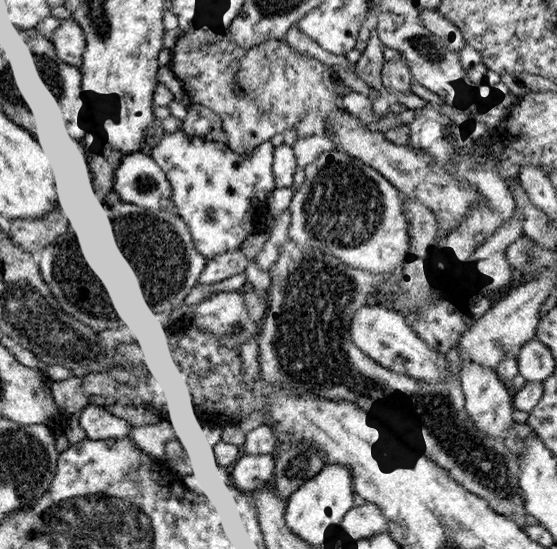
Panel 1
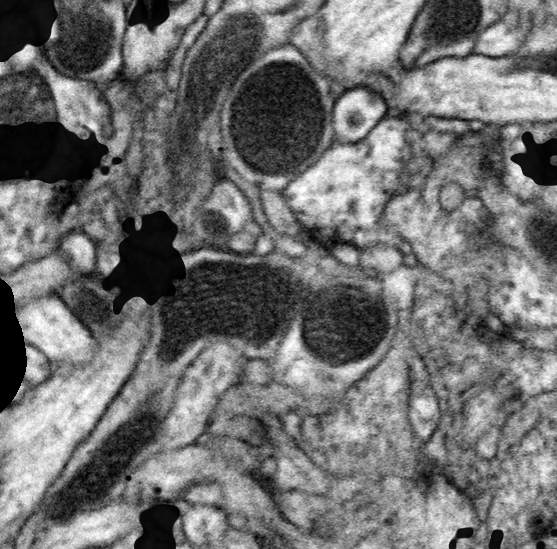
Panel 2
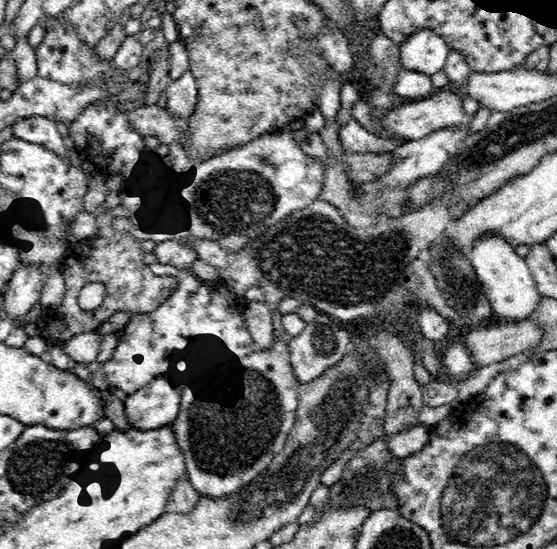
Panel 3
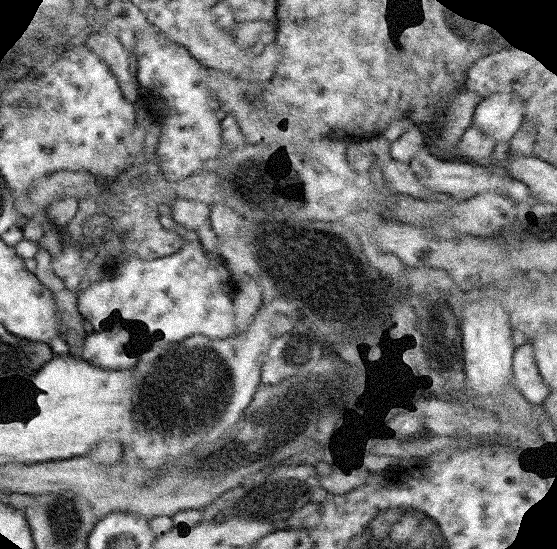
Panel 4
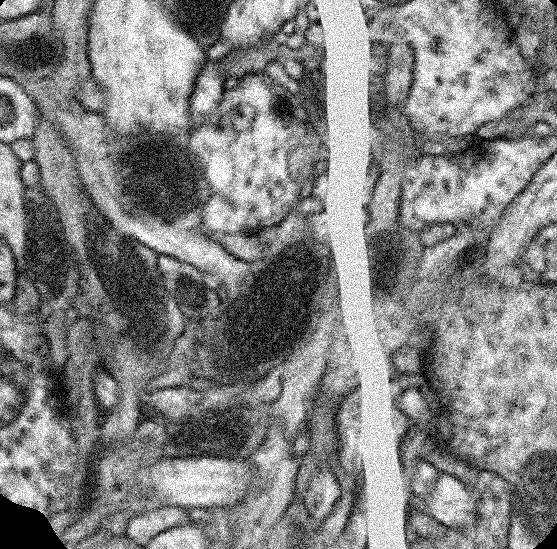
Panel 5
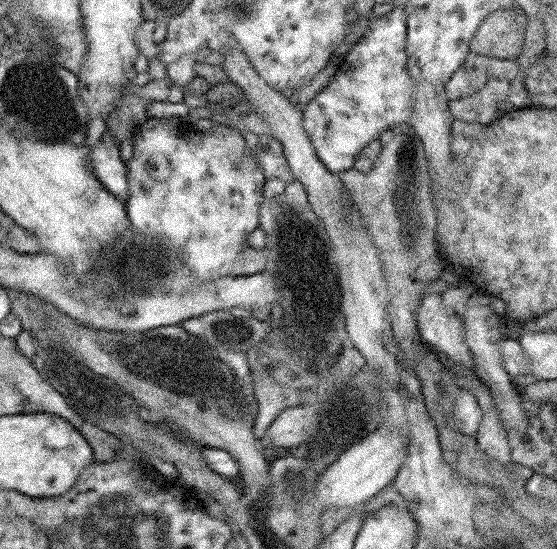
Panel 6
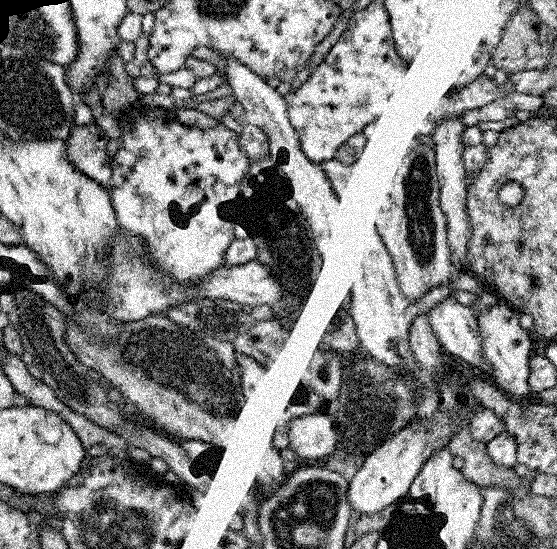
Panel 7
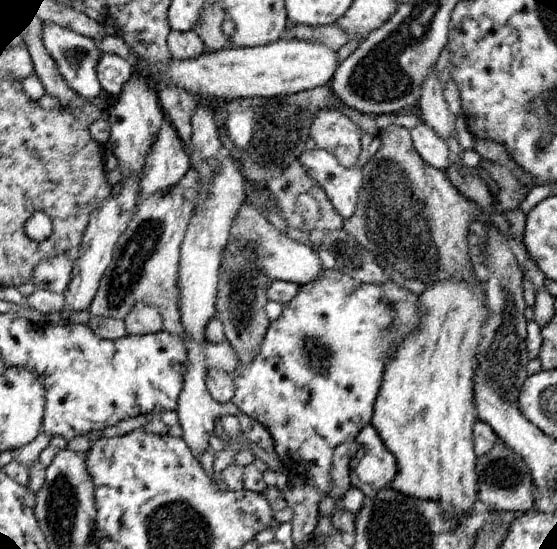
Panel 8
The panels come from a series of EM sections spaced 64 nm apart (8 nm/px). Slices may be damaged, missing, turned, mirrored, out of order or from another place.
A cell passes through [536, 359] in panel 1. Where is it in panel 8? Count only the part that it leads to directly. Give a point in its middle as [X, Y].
[77, 56]

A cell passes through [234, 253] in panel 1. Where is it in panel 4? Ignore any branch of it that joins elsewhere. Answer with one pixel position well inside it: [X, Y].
[246, 303]

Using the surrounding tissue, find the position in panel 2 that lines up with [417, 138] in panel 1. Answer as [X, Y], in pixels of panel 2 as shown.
[417, 392]

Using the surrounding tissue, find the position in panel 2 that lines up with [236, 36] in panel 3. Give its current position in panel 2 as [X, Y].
[391, 489]

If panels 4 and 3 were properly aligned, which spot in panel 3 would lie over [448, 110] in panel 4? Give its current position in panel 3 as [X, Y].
[375, 59]

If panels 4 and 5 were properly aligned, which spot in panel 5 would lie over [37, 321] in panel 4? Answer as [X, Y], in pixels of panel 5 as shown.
[238, 32]

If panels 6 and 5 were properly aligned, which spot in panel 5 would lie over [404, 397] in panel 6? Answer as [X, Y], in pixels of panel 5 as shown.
[288, 450]

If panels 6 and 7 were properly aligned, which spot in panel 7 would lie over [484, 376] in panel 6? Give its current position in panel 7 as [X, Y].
[504, 388]

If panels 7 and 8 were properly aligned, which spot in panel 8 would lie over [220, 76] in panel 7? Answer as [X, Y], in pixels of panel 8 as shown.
[219, 461]

